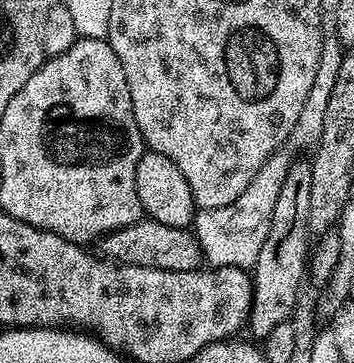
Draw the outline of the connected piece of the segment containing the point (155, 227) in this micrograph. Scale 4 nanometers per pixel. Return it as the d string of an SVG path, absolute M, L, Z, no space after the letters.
M144 217L125 228L117 228L113 232L98 239L98 253L111 262L133 264L141 268L161 268L169 272L189 272L200 269L204 265L203 249L190 229L169 228L169 224L161 224L157 220Z

